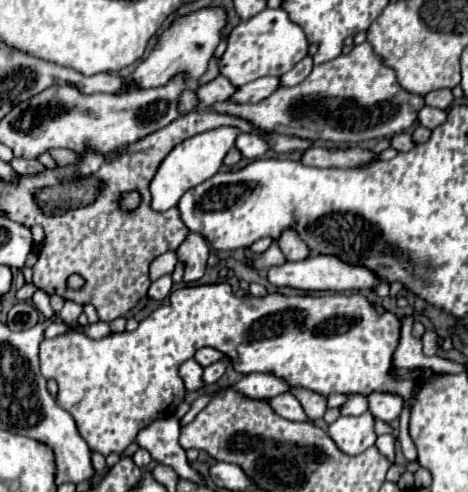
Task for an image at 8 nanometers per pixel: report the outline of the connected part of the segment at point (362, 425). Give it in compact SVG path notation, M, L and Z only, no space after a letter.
M371 412L361 416L341 416L329 426L329 436L345 454L361 454L377 440L375 418Z

